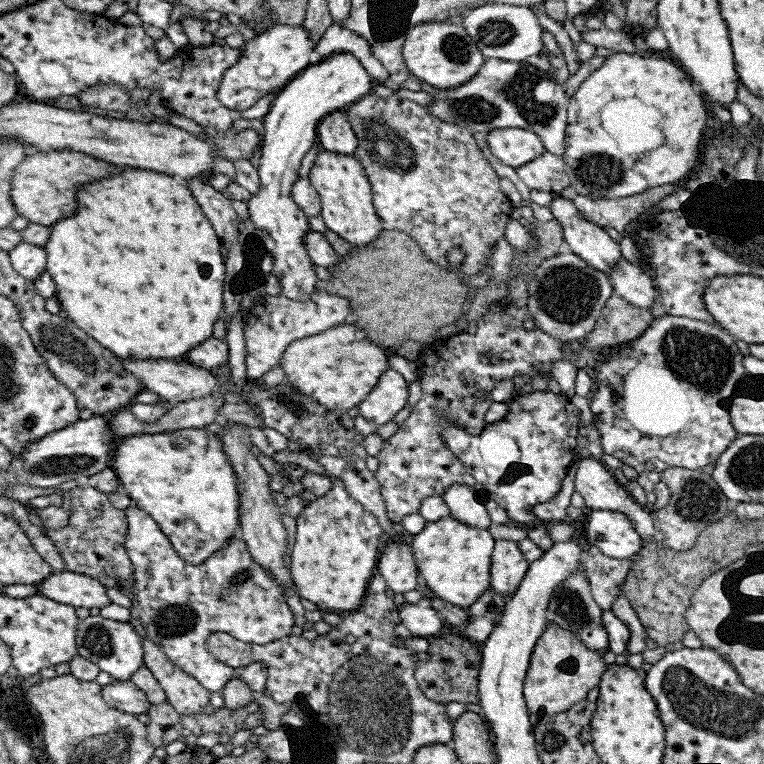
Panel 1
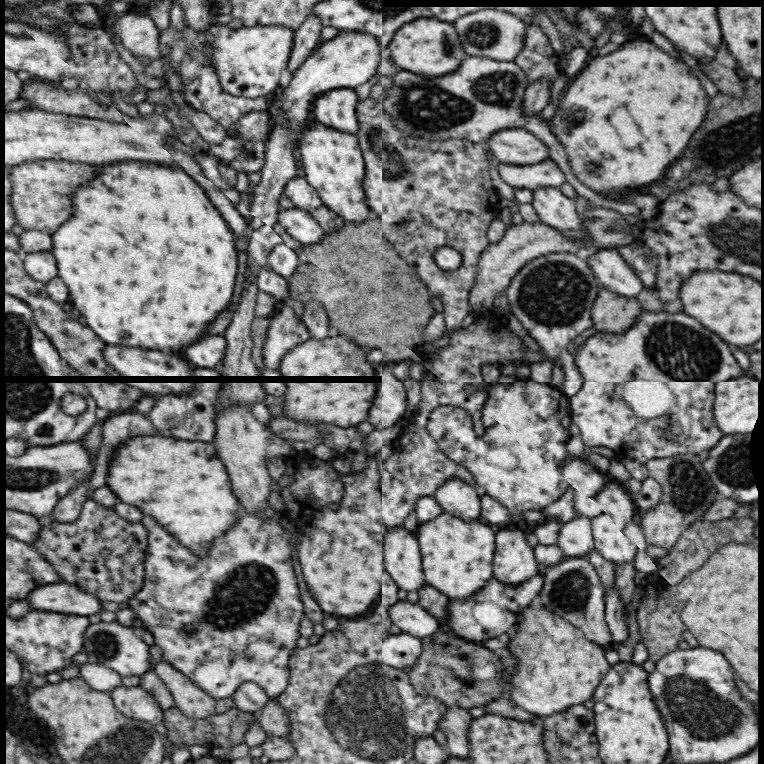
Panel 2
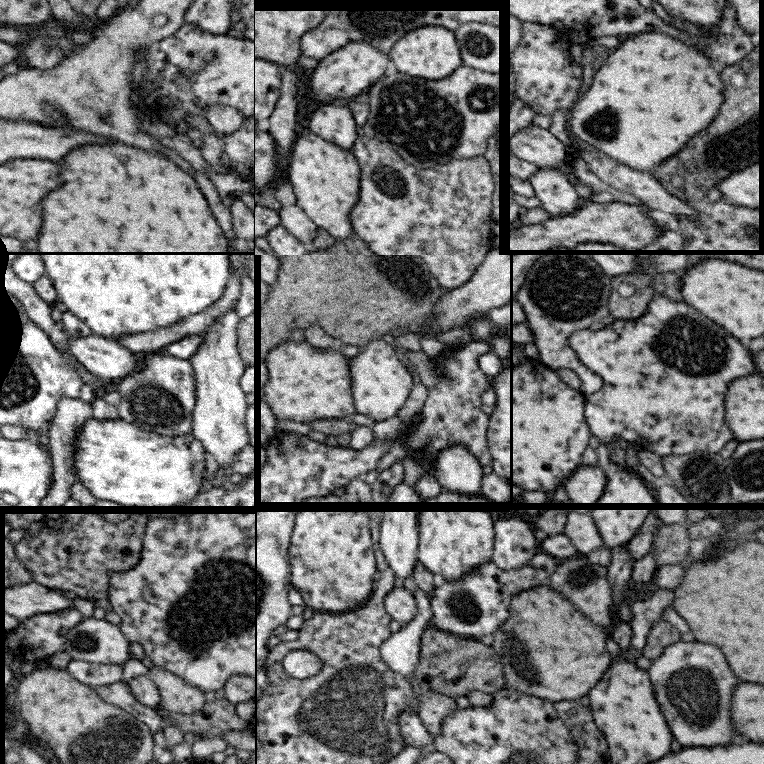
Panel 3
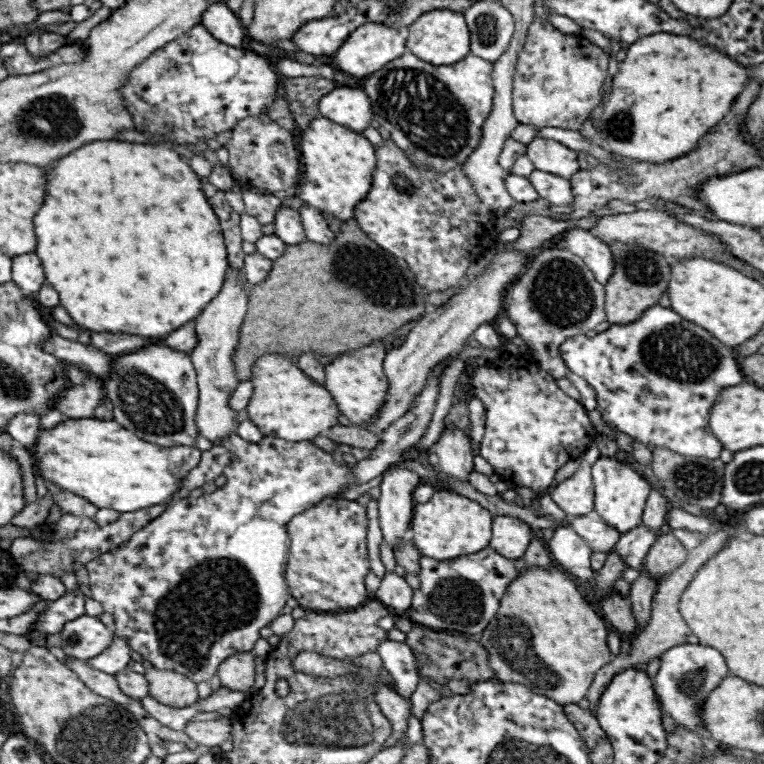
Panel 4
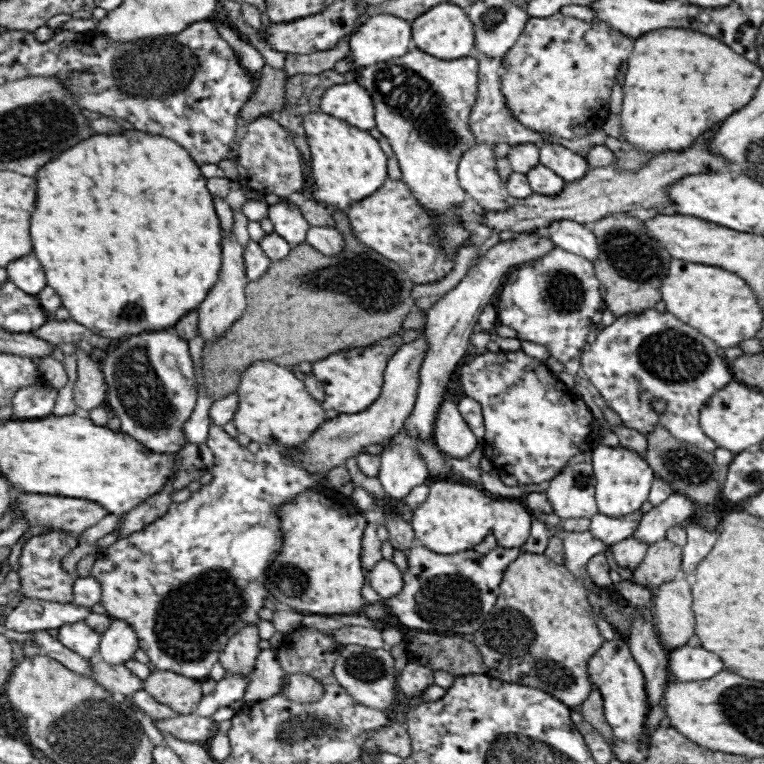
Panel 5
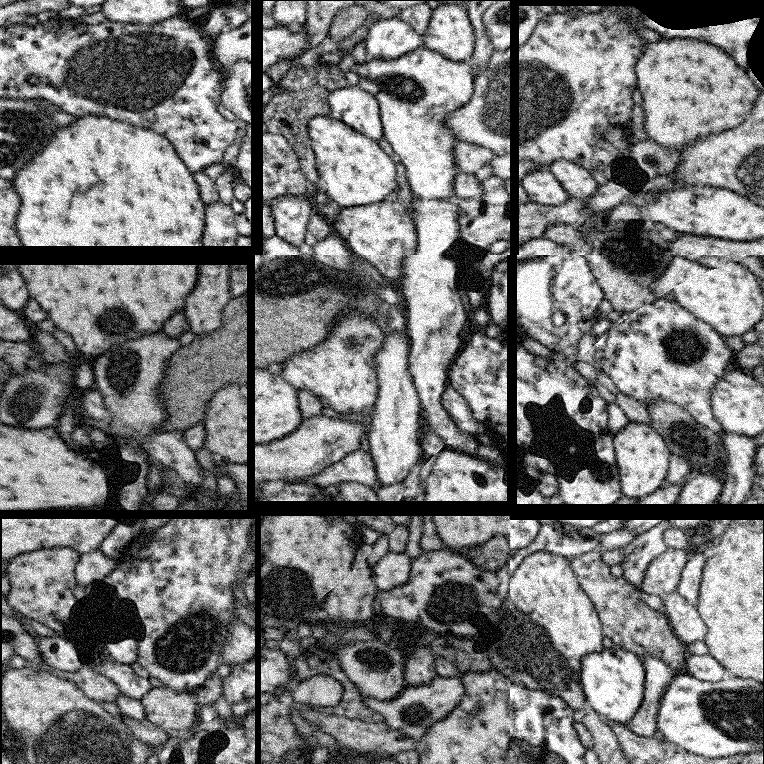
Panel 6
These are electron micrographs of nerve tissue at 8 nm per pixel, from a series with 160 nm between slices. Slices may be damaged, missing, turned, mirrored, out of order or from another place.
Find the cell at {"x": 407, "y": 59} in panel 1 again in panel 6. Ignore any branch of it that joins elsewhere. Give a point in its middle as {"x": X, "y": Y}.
{"x": 449, "y": 32}

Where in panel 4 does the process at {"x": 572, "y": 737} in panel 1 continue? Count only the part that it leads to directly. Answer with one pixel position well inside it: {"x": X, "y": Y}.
{"x": 600, "y": 754}

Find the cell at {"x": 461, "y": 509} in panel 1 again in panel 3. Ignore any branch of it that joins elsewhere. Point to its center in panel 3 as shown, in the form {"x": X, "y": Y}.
{"x": 457, "y": 471}

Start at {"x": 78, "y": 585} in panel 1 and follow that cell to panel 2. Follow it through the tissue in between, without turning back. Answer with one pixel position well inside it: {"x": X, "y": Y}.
{"x": 58, "y": 598}

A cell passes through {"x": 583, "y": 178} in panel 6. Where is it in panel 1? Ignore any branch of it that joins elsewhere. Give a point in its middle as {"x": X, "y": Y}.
{"x": 513, "y": 147}

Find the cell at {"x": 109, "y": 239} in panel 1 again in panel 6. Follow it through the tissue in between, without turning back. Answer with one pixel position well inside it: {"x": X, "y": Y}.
{"x": 112, "y": 222}

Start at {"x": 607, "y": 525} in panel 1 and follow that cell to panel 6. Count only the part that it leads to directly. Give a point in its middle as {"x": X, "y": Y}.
{"x": 642, "y": 460}

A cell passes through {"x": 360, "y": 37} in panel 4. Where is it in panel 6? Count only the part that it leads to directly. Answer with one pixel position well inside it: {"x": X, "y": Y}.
{"x": 391, "y": 39}

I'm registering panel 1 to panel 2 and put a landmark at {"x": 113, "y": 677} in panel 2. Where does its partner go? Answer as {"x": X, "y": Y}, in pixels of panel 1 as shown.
{"x": 100, "y": 670}

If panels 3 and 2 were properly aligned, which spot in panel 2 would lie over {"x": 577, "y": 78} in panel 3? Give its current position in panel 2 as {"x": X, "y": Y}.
{"x": 571, "y": 83}

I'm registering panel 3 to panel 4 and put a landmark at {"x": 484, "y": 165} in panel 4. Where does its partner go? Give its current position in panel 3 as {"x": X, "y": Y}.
{"x": 473, "y": 176}

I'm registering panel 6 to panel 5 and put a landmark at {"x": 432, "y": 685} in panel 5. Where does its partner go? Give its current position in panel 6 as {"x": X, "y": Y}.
{"x": 444, "y": 686}

